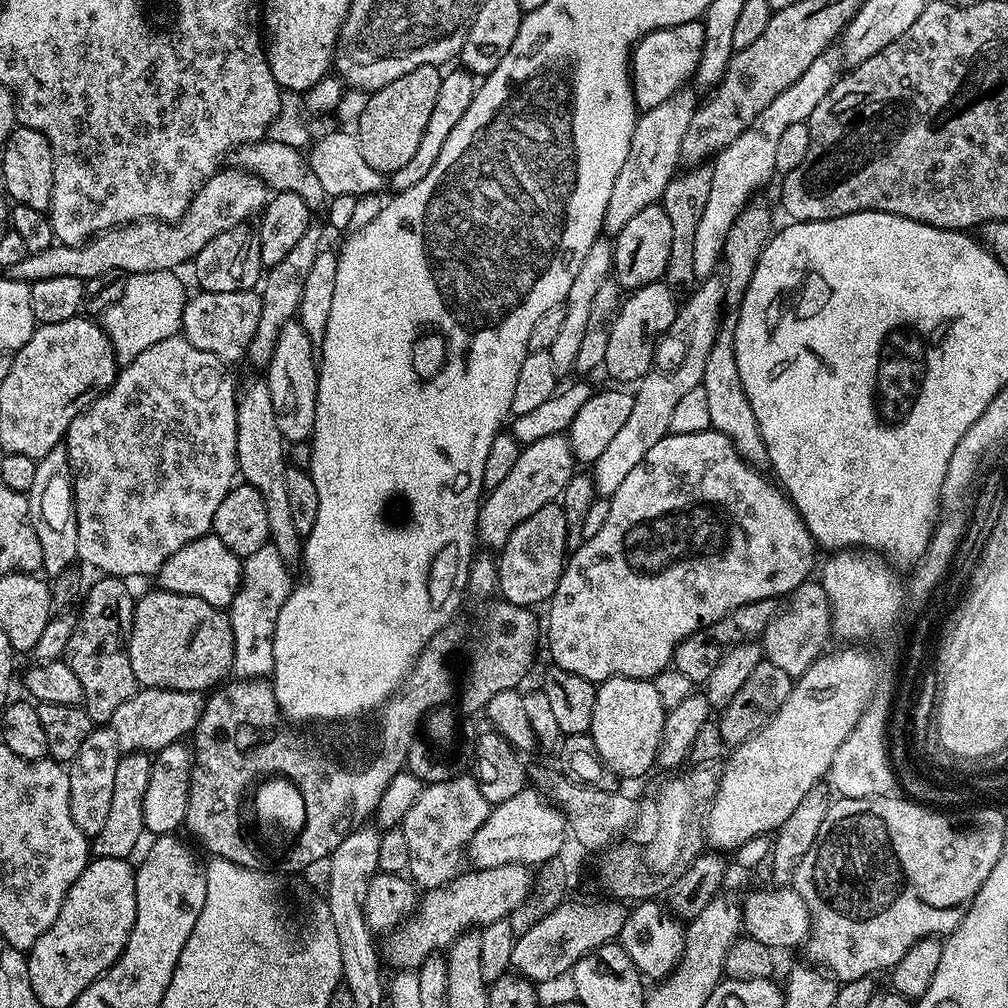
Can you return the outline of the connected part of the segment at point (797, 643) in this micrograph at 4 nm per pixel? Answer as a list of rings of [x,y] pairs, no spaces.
[[[812,578],[795,588],[787,597],[786,603],[788,605],[785,608],[783,605],[777,611],[776,617],[764,631],[762,637],[764,659],[786,670],[788,676],[799,678],[829,647],[828,636],[833,635],[832,603],[828,600],[826,590]]]

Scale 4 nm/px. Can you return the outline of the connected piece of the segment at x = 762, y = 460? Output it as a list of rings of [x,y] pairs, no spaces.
[[[721,323],[716,331],[714,346],[710,346],[710,355],[706,358],[703,386],[710,409],[711,431],[726,434],[747,464],[764,470],[769,467],[766,442],[762,442],[762,430],[758,430],[758,418],[754,418],[754,410],[750,410],[750,398],[746,398],[742,378],[738,378],[738,358],[734,358],[735,333],[736,329],[731,323]]]

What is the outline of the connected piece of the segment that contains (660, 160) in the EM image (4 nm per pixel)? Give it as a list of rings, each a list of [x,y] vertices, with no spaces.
[[[685,86],[670,98],[666,98],[666,102],[662,102],[662,106],[643,109],[637,115],[634,134],[630,138],[630,154],[626,158],[626,162],[622,162],[622,170],[618,170],[618,178],[614,178],[614,190],[610,190],[610,202],[606,206],[604,232],[609,237],[615,238],[622,230],[622,226],[626,226],[626,222],[630,222],[630,218],[634,218],[634,214],[646,210],[646,206],[663,201],[666,186],[682,164],[680,158],[682,138],[686,138],[686,126],[690,126],[690,118],[694,118],[698,107],[698,96],[696,100],[695,94],[697,95],[691,87]]]

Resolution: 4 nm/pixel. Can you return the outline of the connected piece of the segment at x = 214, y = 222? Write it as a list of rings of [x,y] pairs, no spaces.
[[[237,167],[221,170],[212,176],[194,194],[186,214],[175,222],[162,220],[135,220],[133,224],[122,224],[108,232],[99,232],[84,244],[53,243],[41,252],[29,252],[18,266],[6,269],[13,280],[41,280],[69,276],[85,282],[98,274],[123,272],[131,274],[146,271],[166,271],[179,269],[179,264],[195,261],[196,256],[210,242],[231,228],[241,227],[248,219],[264,211],[270,189],[251,173]]]

